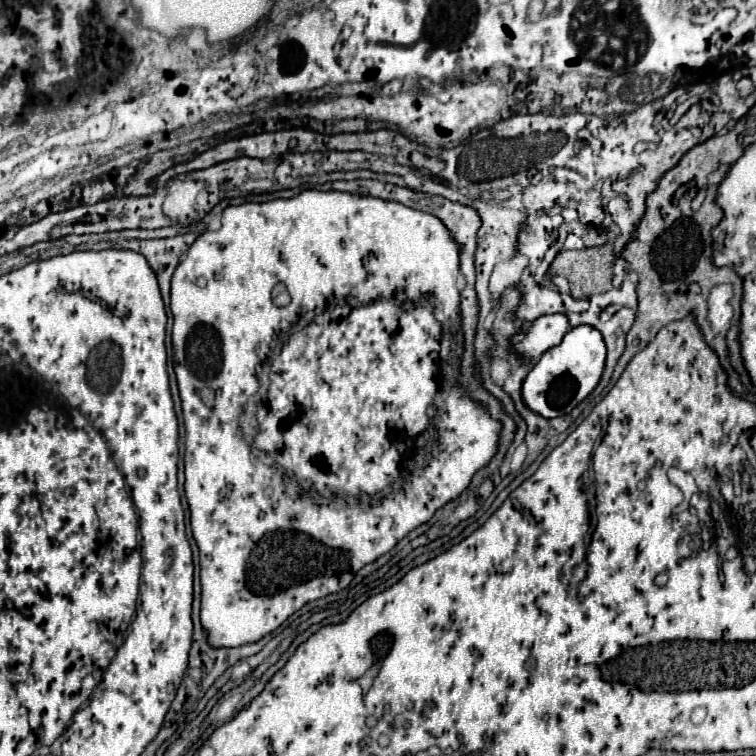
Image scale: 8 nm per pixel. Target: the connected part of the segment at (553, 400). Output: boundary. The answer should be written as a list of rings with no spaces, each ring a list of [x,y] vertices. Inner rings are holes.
[[[593,326],[571,328],[561,344],[547,350],[541,360],[531,368],[529,376],[523,382],[525,404],[545,418],[567,416],[599,384],[605,368],[605,356],[607,348],[601,332],[597,332]]]

